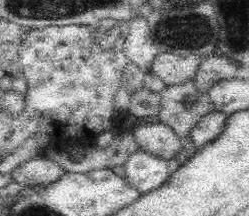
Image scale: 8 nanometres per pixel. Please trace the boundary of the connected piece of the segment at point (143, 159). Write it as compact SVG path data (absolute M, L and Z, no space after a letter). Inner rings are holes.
M140 149L131 153L125 161L125 179L140 194L149 193L149 191L161 187L169 179L170 173L167 165L168 160Z

